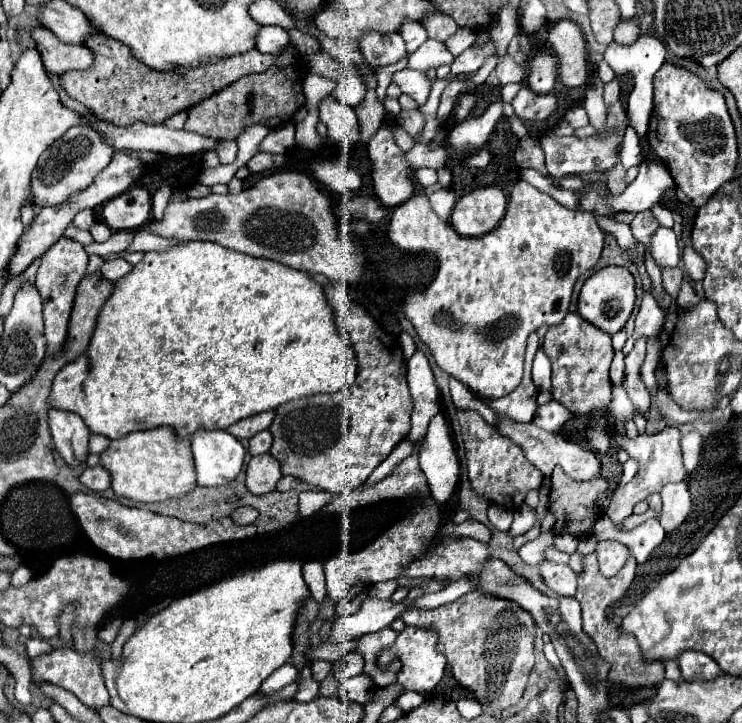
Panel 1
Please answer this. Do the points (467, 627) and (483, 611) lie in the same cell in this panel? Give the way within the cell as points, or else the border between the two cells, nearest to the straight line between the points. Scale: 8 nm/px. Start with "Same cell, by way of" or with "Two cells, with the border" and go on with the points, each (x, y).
Same cell, by way of (476, 620)

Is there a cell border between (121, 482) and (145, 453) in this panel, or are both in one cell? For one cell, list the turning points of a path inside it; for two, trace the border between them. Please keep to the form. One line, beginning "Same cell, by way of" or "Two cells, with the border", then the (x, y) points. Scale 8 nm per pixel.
Same cell, by way of (120, 480)

